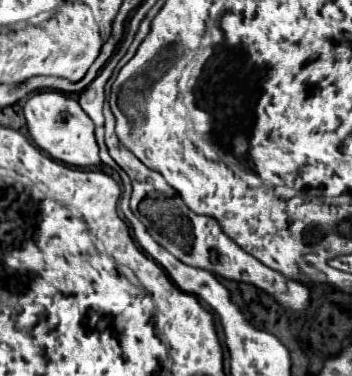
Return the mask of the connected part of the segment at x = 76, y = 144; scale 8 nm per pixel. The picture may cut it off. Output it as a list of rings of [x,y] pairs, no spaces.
[[[38,92],[24,104],[24,118],[32,140],[52,158],[80,168],[100,164],[98,144],[94,140],[94,122],[84,114],[76,100],[70,100],[58,92]]]

